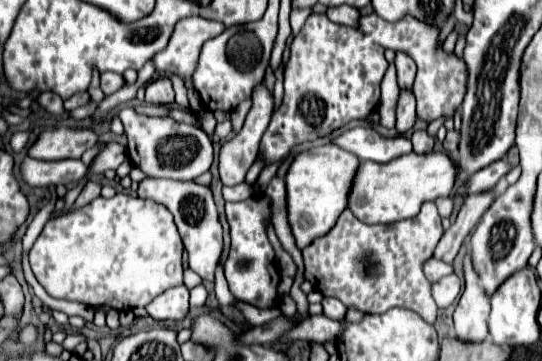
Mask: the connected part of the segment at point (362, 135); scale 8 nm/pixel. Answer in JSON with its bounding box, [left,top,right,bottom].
[332,127,412,163]

